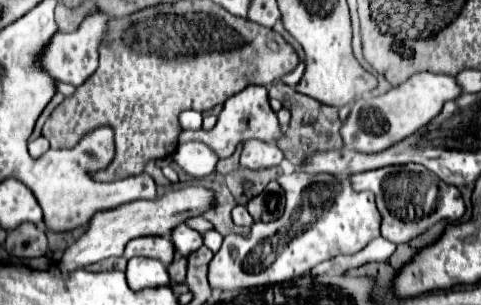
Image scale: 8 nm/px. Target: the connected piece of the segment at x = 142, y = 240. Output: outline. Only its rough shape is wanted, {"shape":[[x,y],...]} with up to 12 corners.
{"shape":[[137,237],[125,259],[151,257],[169,265],[175,247],[169,237]]}

